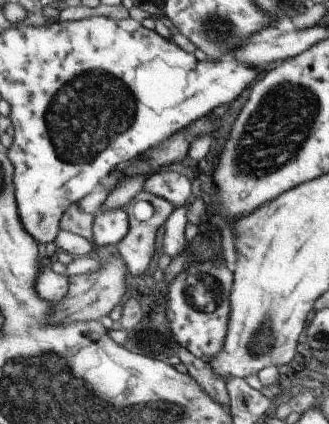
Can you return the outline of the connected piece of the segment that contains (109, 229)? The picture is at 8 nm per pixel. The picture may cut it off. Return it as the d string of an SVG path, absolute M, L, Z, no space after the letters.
M124 208L102 210L102 212L98 210L93 226L94 249L108 244L119 245L130 232L132 223L133 218Z

